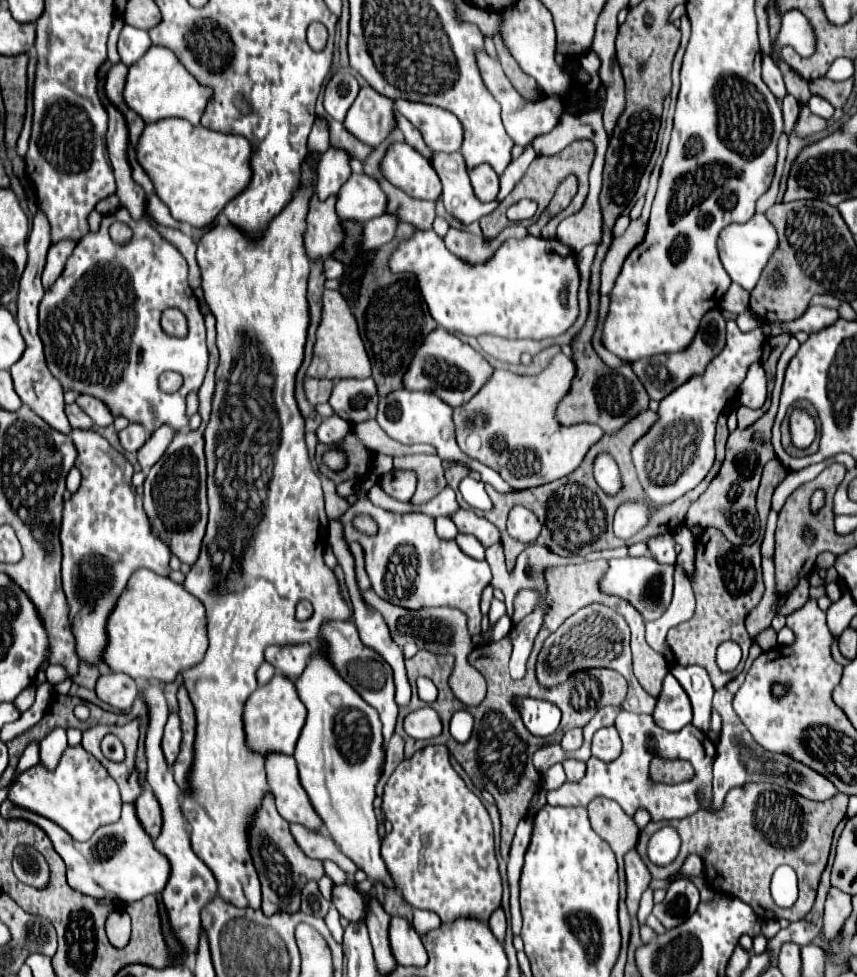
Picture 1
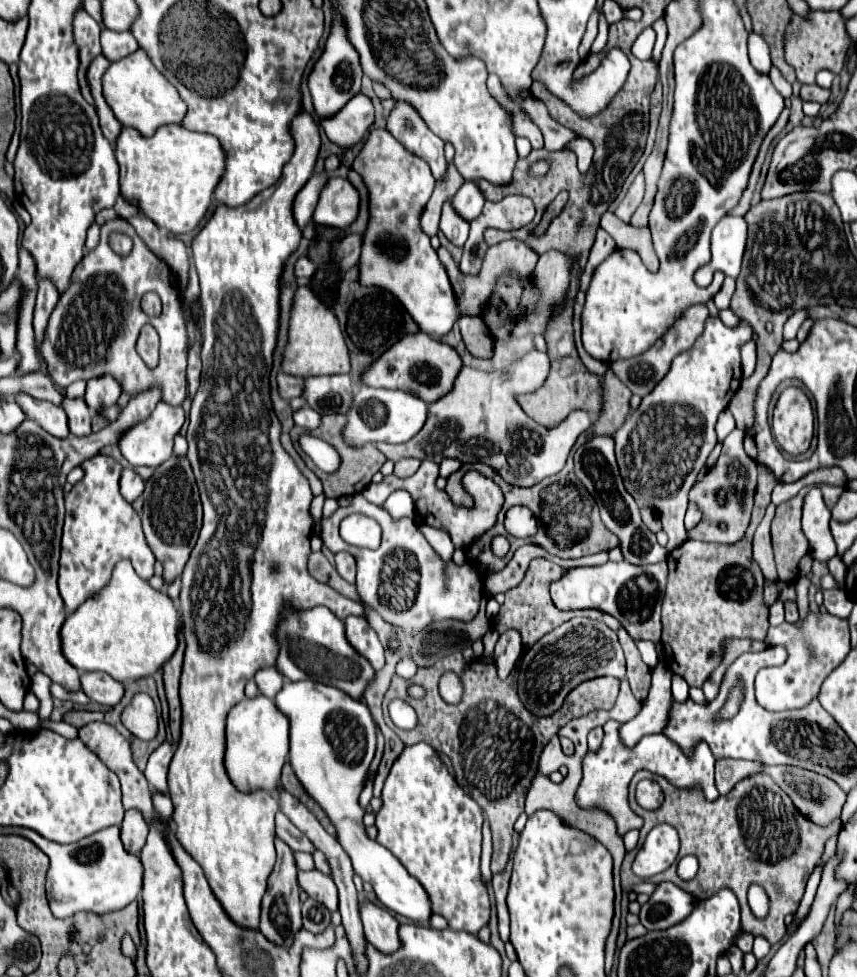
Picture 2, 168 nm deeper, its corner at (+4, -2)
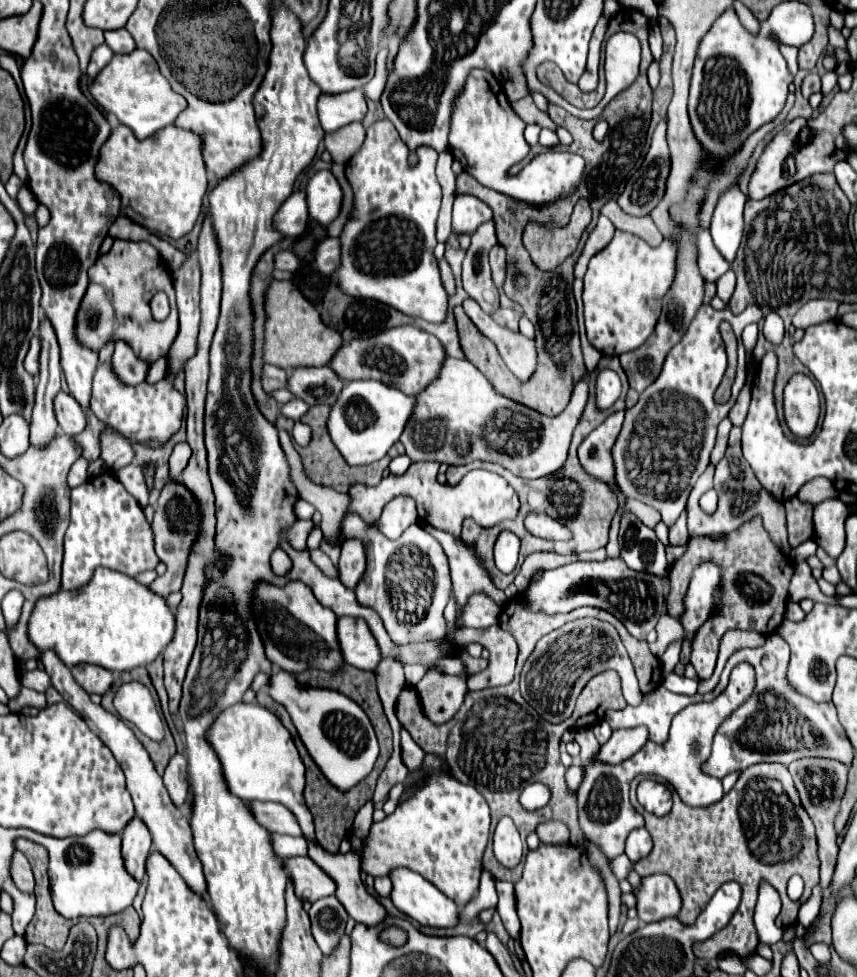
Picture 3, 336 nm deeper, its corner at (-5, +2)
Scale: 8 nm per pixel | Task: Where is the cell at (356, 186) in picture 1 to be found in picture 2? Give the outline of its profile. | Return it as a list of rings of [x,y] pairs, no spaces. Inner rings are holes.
[[[330,178],[322,192],[312,220],[322,226],[348,228],[358,216],[358,192],[346,178]]]

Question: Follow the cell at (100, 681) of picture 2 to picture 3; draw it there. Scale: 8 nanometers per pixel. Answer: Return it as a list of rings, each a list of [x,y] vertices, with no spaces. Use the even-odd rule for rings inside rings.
[[[79,664],[79,666],[73,666],[71,668],[75,680],[89,692],[89,694],[105,694],[113,682],[115,682],[115,676],[113,672],[109,672],[107,668],[101,668],[101,666],[95,666],[95,664]]]

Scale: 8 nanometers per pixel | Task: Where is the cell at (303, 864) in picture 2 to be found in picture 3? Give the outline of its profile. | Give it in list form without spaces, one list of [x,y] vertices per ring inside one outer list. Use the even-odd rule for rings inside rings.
[[[273,834],[273,848],[285,860],[295,858],[295,856],[307,856],[307,840],[303,836],[293,838],[293,836]]]

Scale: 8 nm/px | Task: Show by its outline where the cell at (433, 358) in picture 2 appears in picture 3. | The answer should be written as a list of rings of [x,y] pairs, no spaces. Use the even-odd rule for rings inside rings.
[[[399,326],[381,332],[373,338],[345,342],[343,348],[331,360],[331,368],[345,380],[379,380],[383,384],[395,386],[409,396],[417,396],[443,368],[447,352],[443,344],[433,336],[415,326]]]

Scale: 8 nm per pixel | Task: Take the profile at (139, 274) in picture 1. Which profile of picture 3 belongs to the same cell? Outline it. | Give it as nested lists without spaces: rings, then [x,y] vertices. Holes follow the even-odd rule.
[[[117,238],[113,242],[113,248],[107,254],[99,254],[99,260],[95,260],[95,264],[91,266],[89,286],[75,316],[75,338],[79,338],[79,344],[91,348],[93,352],[99,352],[107,342],[127,340],[135,356],[143,356],[143,360],[151,364],[169,352],[177,332],[179,318],[173,278],[161,254],[149,242]],[[161,290],[169,296],[171,314],[165,320],[157,322],[153,320],[149,300],[155,292]]]

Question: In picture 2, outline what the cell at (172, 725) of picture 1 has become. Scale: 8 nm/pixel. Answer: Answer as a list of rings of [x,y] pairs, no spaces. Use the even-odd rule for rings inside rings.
[[[164,742],[158,750],[154,750],[154,754],[150,756],[148,760],[148,766],[144,770],[144,776],[146,780],[150,782],[150,786],[160,792],[160,794],[168,794],[166,792],[166,772],[168,772],[168,766],[170,766],[170,760],[172,760],[172,746],[170,742]]]

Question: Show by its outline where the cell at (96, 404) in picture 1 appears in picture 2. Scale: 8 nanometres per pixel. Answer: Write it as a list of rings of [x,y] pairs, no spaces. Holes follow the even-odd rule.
[[[104,374],[104,376],[88,380],[84,400],[92,408],[92,412],[96,412],[98,408],[116,404],[120,394],[122,394],[122,386],[118,384],[118,380],[114,380],[110,374]]]

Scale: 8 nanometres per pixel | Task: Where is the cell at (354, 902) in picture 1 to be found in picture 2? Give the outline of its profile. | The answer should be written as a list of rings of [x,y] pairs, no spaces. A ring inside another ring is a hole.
[[[300,870],[298,884],[310,898],[316,898],[320,904],[330,908],[330,912],[338,910],[338,890],[334,882],[330,880],[330,876],[318,870],[310,870],[310,872]]]

